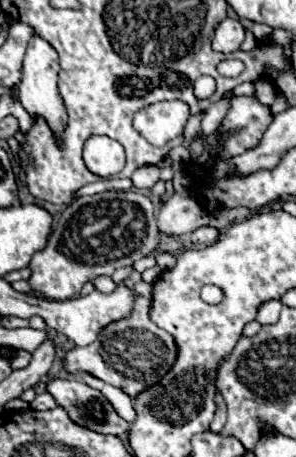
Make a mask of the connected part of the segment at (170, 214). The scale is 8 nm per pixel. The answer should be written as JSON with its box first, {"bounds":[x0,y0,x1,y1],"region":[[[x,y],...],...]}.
{"bounds":[157,192,209,236],"region":[[[189,192],[173,194],[159,210],[157,228],[169,236],[189,234],[199,226],[207,226],[209,216],[207,210],[197,202],[197,198]]]}

